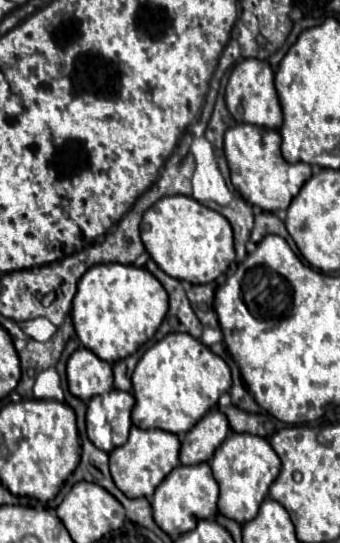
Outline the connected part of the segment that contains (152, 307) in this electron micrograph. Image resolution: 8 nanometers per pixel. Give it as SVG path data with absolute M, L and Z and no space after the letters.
M99 264L81 276L73 298L71 318L81 344L101 360L113 364L131 356L141 344L153 338L167 314L167 300L165 288L145 268Z

